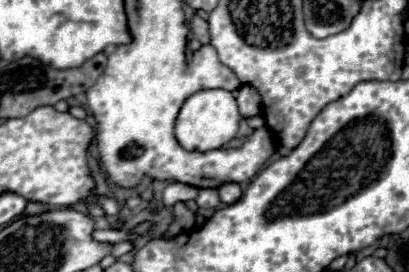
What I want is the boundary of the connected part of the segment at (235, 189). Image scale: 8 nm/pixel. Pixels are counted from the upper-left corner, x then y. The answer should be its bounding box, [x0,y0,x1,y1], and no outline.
[217,184,241,204]

